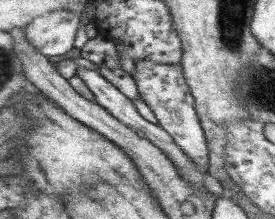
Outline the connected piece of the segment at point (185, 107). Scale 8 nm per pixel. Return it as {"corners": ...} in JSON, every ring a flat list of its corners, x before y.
{"corners":[[138,60,135,63,136,71,133,73,138,83,139,97,154,112,158,124,174,138,180,149,194,161,194,165,201,172,207,173,209,169,208,146,204,138,204,129,195,109,195,98,184,77,180,64,161,64,150,60]]}

